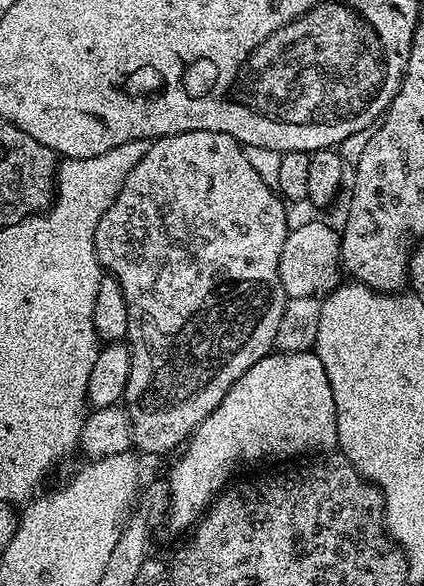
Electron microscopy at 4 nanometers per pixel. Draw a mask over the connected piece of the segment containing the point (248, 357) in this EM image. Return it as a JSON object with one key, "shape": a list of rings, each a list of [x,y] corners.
{"shape":[[[185,131],[179,135],[163,135],[155,138],[147,147],[150,148],[148,148],[146,152],[141,152],[141,154],[138,155],[138,163],[128,173],[128,177],[124,181],[124,185],[120,189],[116,201],[112,201],[112,205],[106,210],[104,217],[100,217],[100,225],[96,225],[94,248],[98,254],[98,262],[102,264],[103,268],[105,268],[109,274],[113,275],[114,278],[118,280],[120,289],[124,293],[124,301],[128,305],[128,329],[126,330],[126,339],[128,340],[130,349],[132,369],[128,373],[124,408],[127,416],[130,418],[130,424],[133,427],[133,446],[135,448],[139,447],[142,451],[147,451],[150,455],[162,455],[165,451],[172,450],[173,447],[179,446],[178,448],[181,448],[183,444],[189,440],[190,436],[198,430],[198,426],[204,421],[204,417],[211,415],[220,405],[224,393],[228,393],[230,386],[232,386],[244,372],[248,369],[252,369],[252,365],[256,365],[256,361],[260,361],[265,355],[271,354],[271,352],[275,350],[274,342],[276,341],[276,329],[280,329],[280,319],[284,317],[284,309],[286,308],[286,300],[288,298],[286,290],[283,289],[282,282],[278,276],[280,253],[284,249],[284,241],[288,234],[288,226],[286,227],[287,204],[275,188],[268,186],[264,181],[260,181],[260,173],[256,173],[256,169],[252,169],[252,164],[249,163],[242,144],[237,143],[228,133],[216,133],[215,131]]]}

